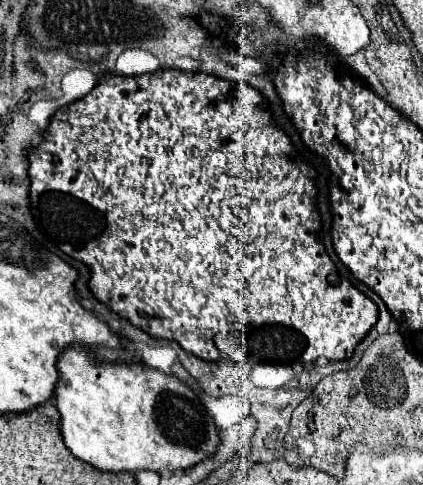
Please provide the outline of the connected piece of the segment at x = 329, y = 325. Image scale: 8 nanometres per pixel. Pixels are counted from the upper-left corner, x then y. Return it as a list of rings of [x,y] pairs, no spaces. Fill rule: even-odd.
[[[158,69],[154,73],[148,75],[140,75],[140,77],[120,77],[114,73],[106,73],[106,77],[80,101],[62,107],[54,113],[54,119],[50,121],[50,127],[44,131],[46,141],[40,143],[40,147],[30,149],[30,179],[32,179],[32,187],[30,187],[30,207],[32,213],[36,217],[36,221],[52,235],[56,237],[56,227],[58,227],[58,245],[60,249],[78,259],[84,261],[90,269],[92,269],[92,281],[90,281],[90,291],[94,293],[94,297],[98,297],[98,301],[106,303],[110,309],[114,309],[120,317],[128,319],[132,325],[140,327],[142,331],[146,331],[152,337],[158,339],[168,339],[168,341],[176,341],[184,351],[198,355],[206,361],[218,361],[218,359],[230,359],[236,363],[278,363],[278,365],[294,365],[294,363],[310,363],[316,361],[318,357],[326,357],[328,361],[344,361],[350,359],[356,345],[366,337],[366,333],[376,325],[378,321],[378,307],[372,299],[368,299],[362,291],[358,291],[348,279],[342,279],[336,269],[334,269],[334,261],[330,259],[330,255],[326,253],[324,243],[320,241],[320,229],[322,229],[322,219],[320,213],[316,209],[316,195],[318,189],[314,185],[314,177],[316,177],[316,169],[310,165],[310,161],[296,151],[296,147],[292,145],[290,137],[282,131],[280,125],[276,125],[276,121],[272,119],[272,113],[268,111],[268,105],[262,97],[262,93],[254,87],[250,87],[245,82],[234,83],[234,81],[226,81],[226,79],[218,79],[214,75],[208,73],[190,73],[190,71],[180,71],[180,69]]]

